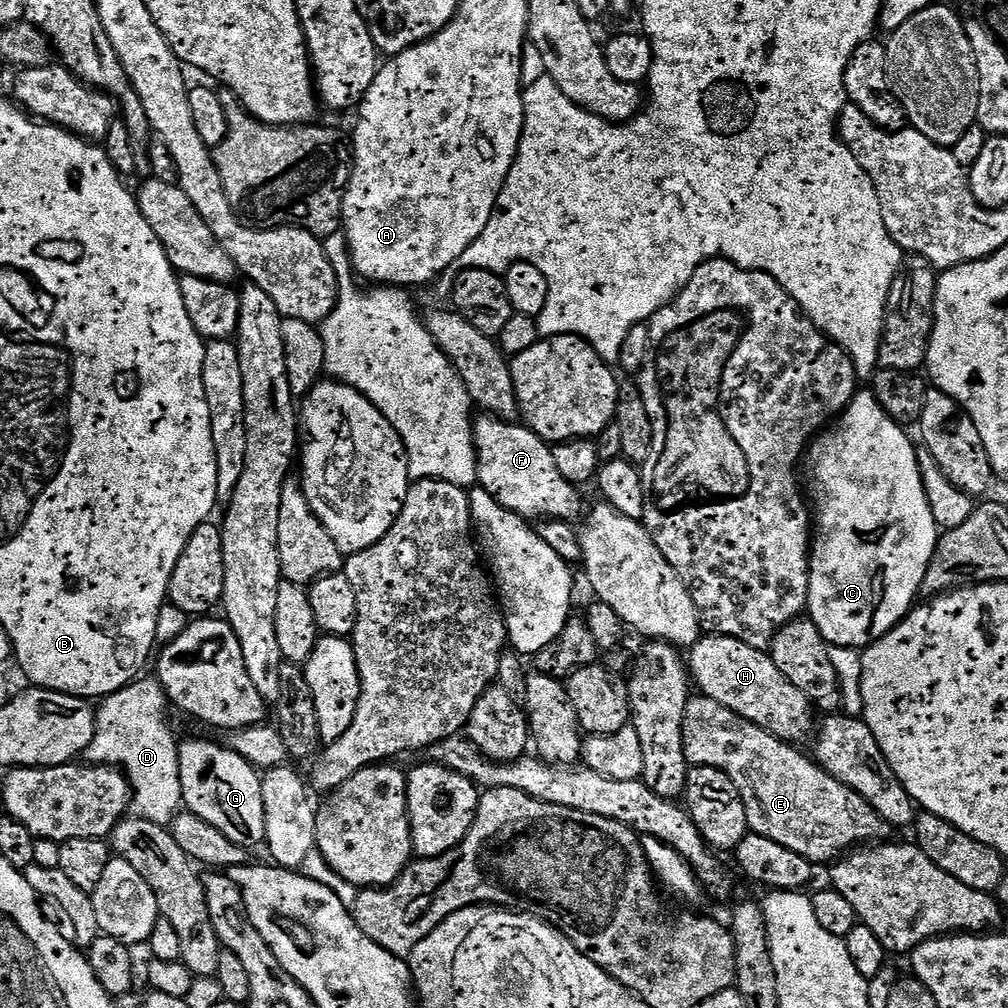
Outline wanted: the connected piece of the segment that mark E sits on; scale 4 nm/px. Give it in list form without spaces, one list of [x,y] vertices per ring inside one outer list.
[[[696,694],[688,701],[684,719],[688,763],[722,770],[738,786],[751,831],[802,854],[814,866],[831,865],[869,842],[883,841],[886,825],[874,806],[796,748],[706,695]]]

